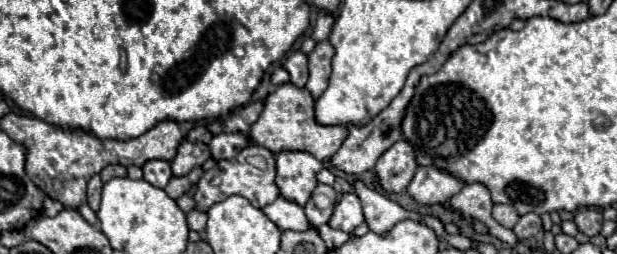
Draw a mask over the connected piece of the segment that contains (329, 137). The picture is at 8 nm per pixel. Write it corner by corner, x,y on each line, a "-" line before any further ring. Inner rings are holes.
291,82
277,86
263,102
259,120
251,126
249,134
255,146
263,146
269,152
309,152
317,160
333,156
347,136
345,126
321,126
315,120
315,100
305,88
297,88

